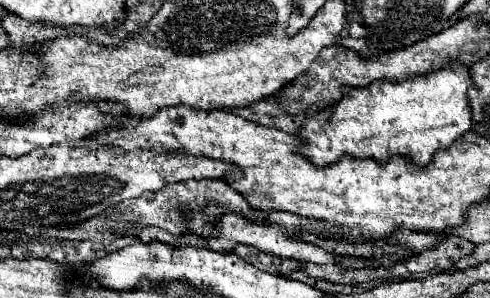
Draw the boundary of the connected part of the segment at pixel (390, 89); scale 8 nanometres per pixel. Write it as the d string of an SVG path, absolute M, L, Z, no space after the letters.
M451 64L447 68L411 80L399 80L399 82L377 80L367 88L343 88L341 102L333 104L327 112L325 110L317 112L315 116L307 118L305 124L301 126L299 136L307 140L303 154L317 166L337 162L343 154L355 158L375 158L381 162L387 162L389 158L401 154L411 158L417 166L423 166L431 160L431 156L437 150L451 146L463 132L471 130L471 110L467 100L467 88L471 86L469 82L471 82L469 68L461 64Z

